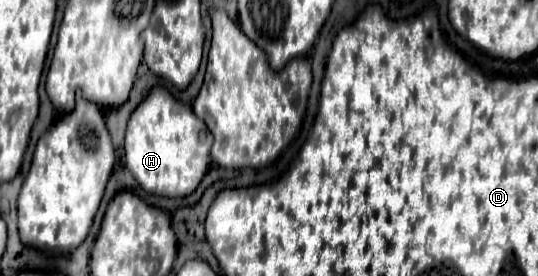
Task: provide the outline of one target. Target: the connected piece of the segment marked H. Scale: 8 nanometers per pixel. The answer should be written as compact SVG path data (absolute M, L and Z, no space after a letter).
M157 86L137 106L127 124L125 166L145 192L165 198L185 198L197 190L209 170L211 144L211 132L205 122L165 88Z

